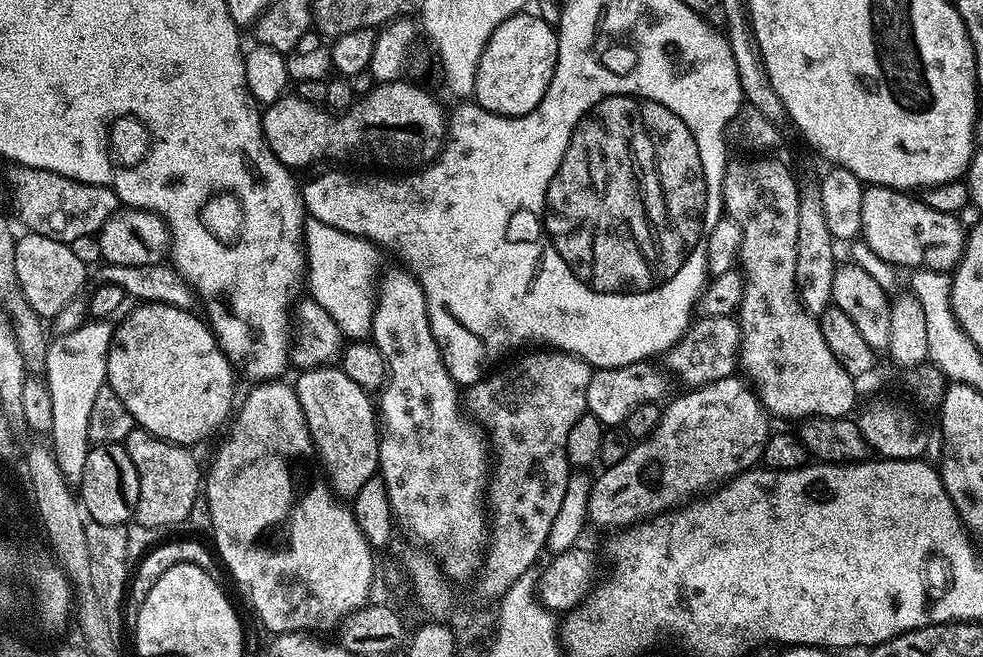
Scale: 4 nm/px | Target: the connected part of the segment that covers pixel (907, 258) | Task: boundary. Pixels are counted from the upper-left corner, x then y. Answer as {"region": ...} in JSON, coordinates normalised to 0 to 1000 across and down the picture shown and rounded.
{"region":[[[886,280],[882,282],[880,285],[880,289],[878,292],[877,298],[877,338],[878,338],[878,350],[876,353],[878,367],[882,370],[882,373],[897,393],[897,396],[901,396],[907,403],[910,403],[913,406],[918,408],[918,405],[926,405],[925,408],[945,408],[948,412],[967,412],[970,406],[974,397],[977,393],[978,385],[981,381],[981,347],[975,341],[976,333],[973,329],[964,327],[961,323],[954,321],[954,320],[948,320],[944,314],[940,311],[940,307],[937,303],[932,303],[926,300],[929,297],[926,297],[925,294],[922,294],[921,291],[909,288],[905,285],[899,285],[896,280]]]}

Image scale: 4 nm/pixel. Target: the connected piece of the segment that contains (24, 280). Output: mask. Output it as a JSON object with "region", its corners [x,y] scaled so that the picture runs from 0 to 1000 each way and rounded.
{"region":[[[25,352],[23,358],[17,364],[14,381],[14,417],[18,423],[18,435],[26,460],[31,460],[41,482],[57,482],[69,461],[81,451],[81,443],[86,443],[85,425],[90,414],[85,409],[85,396],[72,371],[64,371],[38,353]]]}

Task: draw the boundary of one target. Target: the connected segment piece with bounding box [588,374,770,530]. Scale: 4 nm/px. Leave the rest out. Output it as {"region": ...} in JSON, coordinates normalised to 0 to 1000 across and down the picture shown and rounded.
{"region":[[[746,569],[730,581],[714,584],[707,594],[700,594],[697,603],[692,603],[689,609],[681,607],[674,616],[677,621],[671,633],[671,647],[660,661],[659,670],[652,676],[651,671],[644,674],[633,703],[614,712],[611,725],[602,731],[598,791],[610,804],[638,807],[715,756],[729,740],[736,740],[748,725],[770,711],[774,705],[783,662],[783,633],[766,586],[761,581],[756,584],[751,574],[752,571]]]}

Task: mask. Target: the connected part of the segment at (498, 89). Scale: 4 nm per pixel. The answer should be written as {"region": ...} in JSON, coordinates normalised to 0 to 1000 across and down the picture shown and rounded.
{"region":[[[530,15],[503,46],[482,119],[482,152],[505,177],[533,177],[551,155],[568,94],[567,44],[556,37],[548,21]]]}

